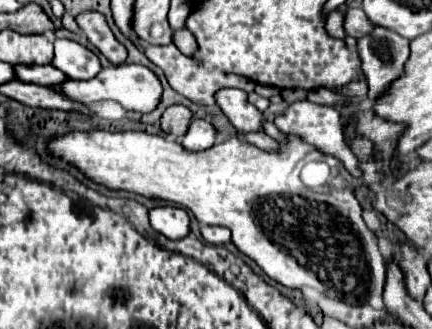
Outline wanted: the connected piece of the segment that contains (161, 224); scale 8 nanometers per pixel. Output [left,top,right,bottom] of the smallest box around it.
[149,206,189,240]

